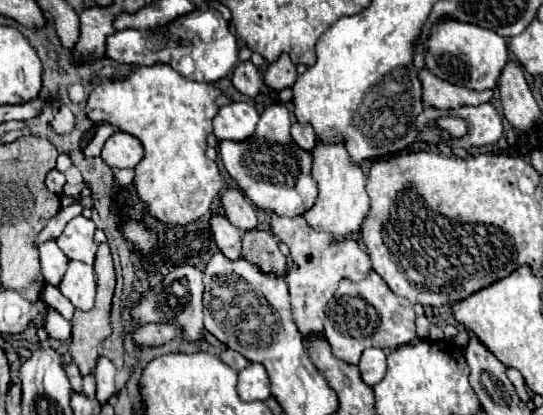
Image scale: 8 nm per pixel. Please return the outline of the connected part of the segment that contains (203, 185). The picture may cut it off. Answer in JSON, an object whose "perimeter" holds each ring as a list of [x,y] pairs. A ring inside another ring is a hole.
{"perimeter":[[[138,66],[122,82],[98,84],[88,98],[90,120],[108,122],[142,142],[144,158],[134,168],[134,190],[150,216],[164,224],[186,226],[198,220],[222,190],[218,166],[204,154],[206,136],[218,112],[216,96],[220,96],[216,86],[186,80],[170,66]]]}

